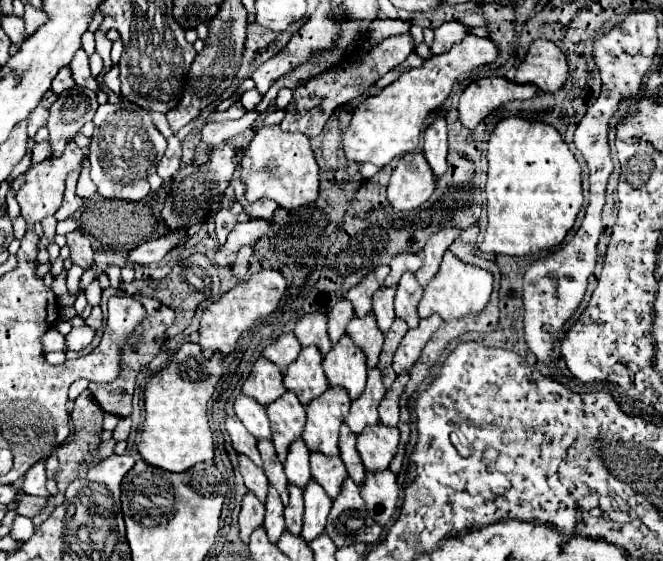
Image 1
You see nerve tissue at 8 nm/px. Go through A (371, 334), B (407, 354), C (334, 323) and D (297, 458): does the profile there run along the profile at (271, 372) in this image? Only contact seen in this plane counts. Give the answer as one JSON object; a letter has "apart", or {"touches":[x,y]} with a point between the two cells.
{"A":"apart","B":"apart","C":"apart","D":"apart"}

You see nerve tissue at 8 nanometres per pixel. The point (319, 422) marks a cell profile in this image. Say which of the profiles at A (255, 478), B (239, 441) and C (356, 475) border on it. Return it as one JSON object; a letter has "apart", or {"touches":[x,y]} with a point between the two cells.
{"A":"apart","B":"apart","C":{"touches":[339,439]}}

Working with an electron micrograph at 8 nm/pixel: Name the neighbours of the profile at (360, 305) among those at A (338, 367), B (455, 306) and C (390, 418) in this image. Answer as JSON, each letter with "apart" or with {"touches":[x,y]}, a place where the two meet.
{"A":"apart","B":"apart","C":"apart"}

